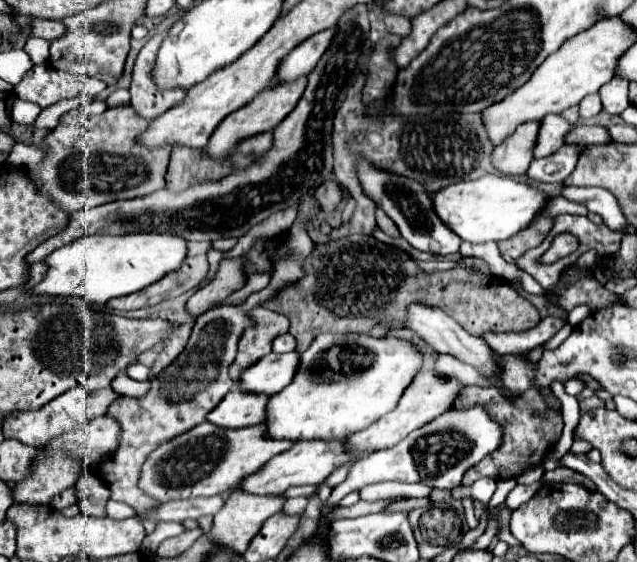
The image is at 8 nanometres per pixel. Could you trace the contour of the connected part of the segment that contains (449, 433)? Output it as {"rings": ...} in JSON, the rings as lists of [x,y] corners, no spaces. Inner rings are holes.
{"rings":[[[474,406],[470,410],[448,410],[442,416],[428,422],[426,426],[410,432],[400,444],[386,448],[386,450],[378,450],[372,456],[354,464],[348,478],[332,490],[328,506],[336,504],[348,492],[360,490],[368,484],[376,484],[376,482],[384,482],[384,480],[422,482],[430,488],[442,488],[442,490],[455,488],[452,490],[452,495],[459,500],[470,496],[471,498],[462,500],[462,506],[466,512],[466,522],[469,528],[475,529],[479,520],[474,516],[472,498],[480,500],[482,504],[488,504],[488,500],[494,494],[494,480],[492,478],[480,478],[470,486],[460,486],[460,480],[462,480],[462,474],[470,466],[478,464],[486,454],[490,454],[492,450],[496,450],[500,446],[500,436],[502,436],[500,426],[486,414],[484,408]]]}

